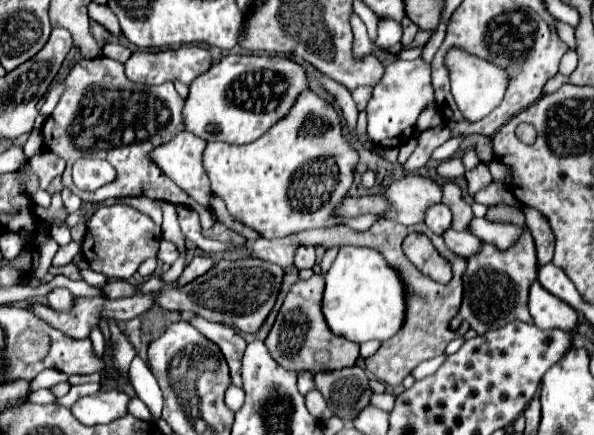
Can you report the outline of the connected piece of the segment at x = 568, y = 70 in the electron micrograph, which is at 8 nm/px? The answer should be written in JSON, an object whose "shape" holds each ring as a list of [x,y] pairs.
{"shape":[[[568,49],[568,52],[562,57],[559,64],[559,73],[570,76],[578,64],[578,55],[576,51]]]}

